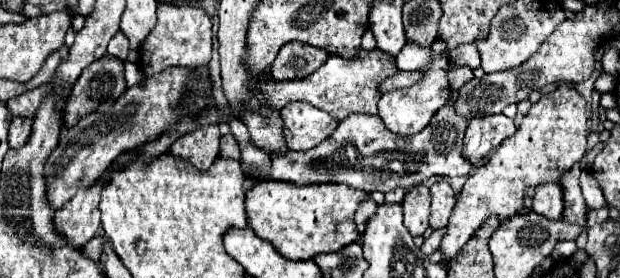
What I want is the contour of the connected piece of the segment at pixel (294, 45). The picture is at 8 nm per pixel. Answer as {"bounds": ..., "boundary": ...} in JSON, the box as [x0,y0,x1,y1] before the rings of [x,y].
{"bounds":[272,41,328,81],"boundary":[[[292,41],[286,43],[276,61],[272,63],[272,77],[278,81],[288,81],[288,79],[304,79],[310,73],[314,73],[318,67],[322,67],[328,59],[328,53],[324,49]]]}

